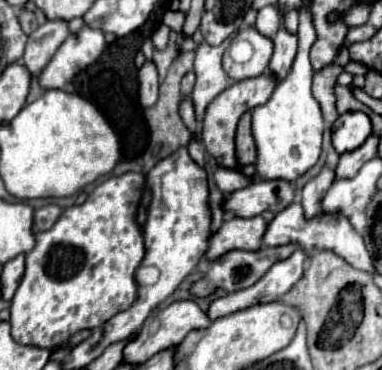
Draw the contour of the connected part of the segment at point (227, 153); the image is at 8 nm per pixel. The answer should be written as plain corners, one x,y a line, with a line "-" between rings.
268,71
268,73
262,73
262,75
254,77
254,79
242,79
242,81
234,83
226,91
222,91
214,99
214,103
210,103
210,107
206,109
206,119
204,119
204,147
218,161
218,165
230,167
230,169
238,169
240,167
238,161
236,161
236,155
234,155
234,133
236,133
238,119
248,109
264,105
270,99
270,95
276,89
276,85
278,85
276,77

